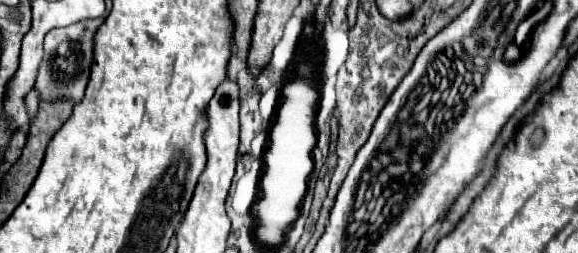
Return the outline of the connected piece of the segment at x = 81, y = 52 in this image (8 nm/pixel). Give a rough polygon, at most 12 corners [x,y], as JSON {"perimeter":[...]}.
{"perimeter":[[102,18],[52,28],[40,100],[80,102]]}

